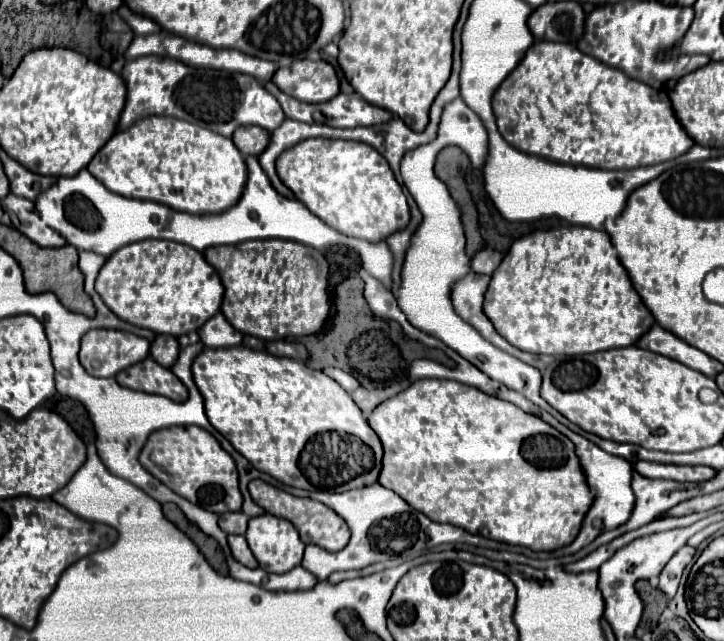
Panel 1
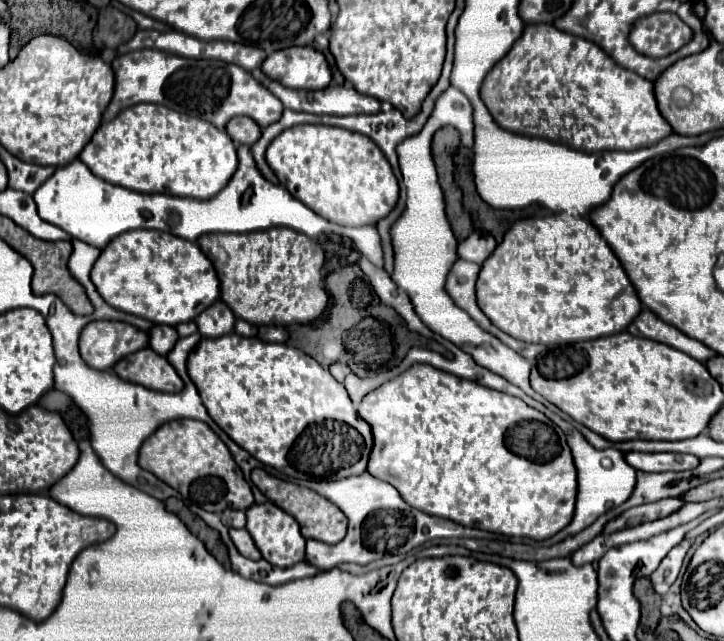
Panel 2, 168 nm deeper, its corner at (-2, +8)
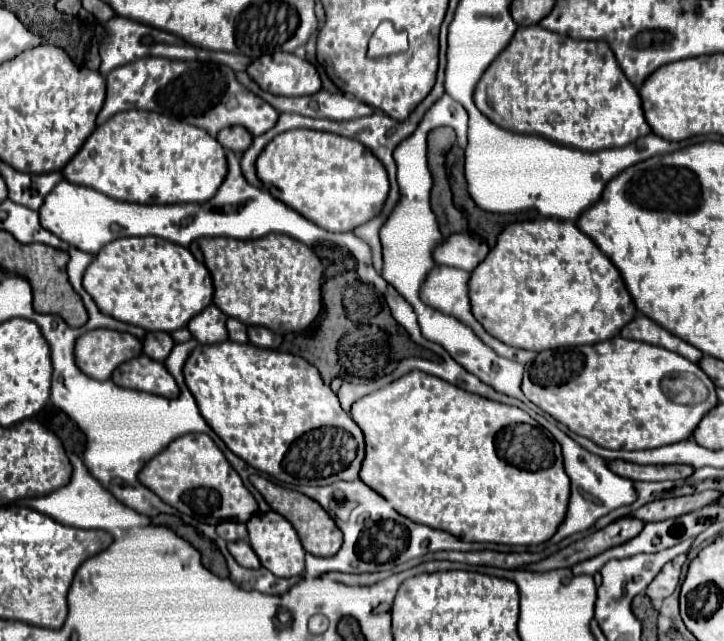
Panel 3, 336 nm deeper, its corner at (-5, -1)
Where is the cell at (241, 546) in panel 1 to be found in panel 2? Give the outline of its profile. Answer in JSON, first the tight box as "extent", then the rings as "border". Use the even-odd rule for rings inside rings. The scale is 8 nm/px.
{"extent":[230,528,262,560],"border":[[[232,528],[230,530],[230,538],[232,538],[232,542],[234,542],[234,546],[238,548],[238,552],[242,554],[242,556],[246,556],[246,558],[250,558],[250,560],[260,560],[262,556],[260,556],[260,552],[258,552],[258,548],[256,548],[256,544],[254,544],[254,540],[250,538],[250,534],[248,534],[248,530],[236,530],[236,528]]]}

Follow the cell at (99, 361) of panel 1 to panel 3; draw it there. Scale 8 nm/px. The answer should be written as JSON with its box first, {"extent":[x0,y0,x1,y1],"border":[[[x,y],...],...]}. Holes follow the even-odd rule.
{"extent":[75,329,143,381],"border":[[[95,329],[83,333],[75,345],[77,367],[97,381],[105,381],[125,361],[131,361],[143,353],[141,341],[131,333]]]}

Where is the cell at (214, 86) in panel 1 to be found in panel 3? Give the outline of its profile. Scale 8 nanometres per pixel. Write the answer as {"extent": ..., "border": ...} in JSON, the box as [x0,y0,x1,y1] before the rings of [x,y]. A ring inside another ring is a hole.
{"extent":[97,57,279,137],"border":[[[143,57],[133,63],[121,65],[109,71],[107,79],[107,99],[97,117],[97,125],[103,125],[109,117],[129,111],[129,109],[147,109],[155,113],[165,113],[167,117],[185,121],[205,129],[211,137],[223,127],[241,125],[253,135],[261,135],[279,119],[279,113],[261,97],[245,89],[233,69],[217,63],[201,61],[169,61],[161,57]]]}

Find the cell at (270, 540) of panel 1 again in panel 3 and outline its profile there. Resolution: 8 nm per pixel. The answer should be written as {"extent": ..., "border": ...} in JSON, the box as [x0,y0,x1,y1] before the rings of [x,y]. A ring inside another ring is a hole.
{"extent":[247,511,305,577],"border":[[[267,511],[267,513],[257,513],[247,521],[249,529],[249,543],[253,551],[257,553],[261,565],[269,569],[277,577],[293,577],[293,575],[303,575],[305,571],[305,549],[299,541],[297,531],[293,525],[279,513]]]}

